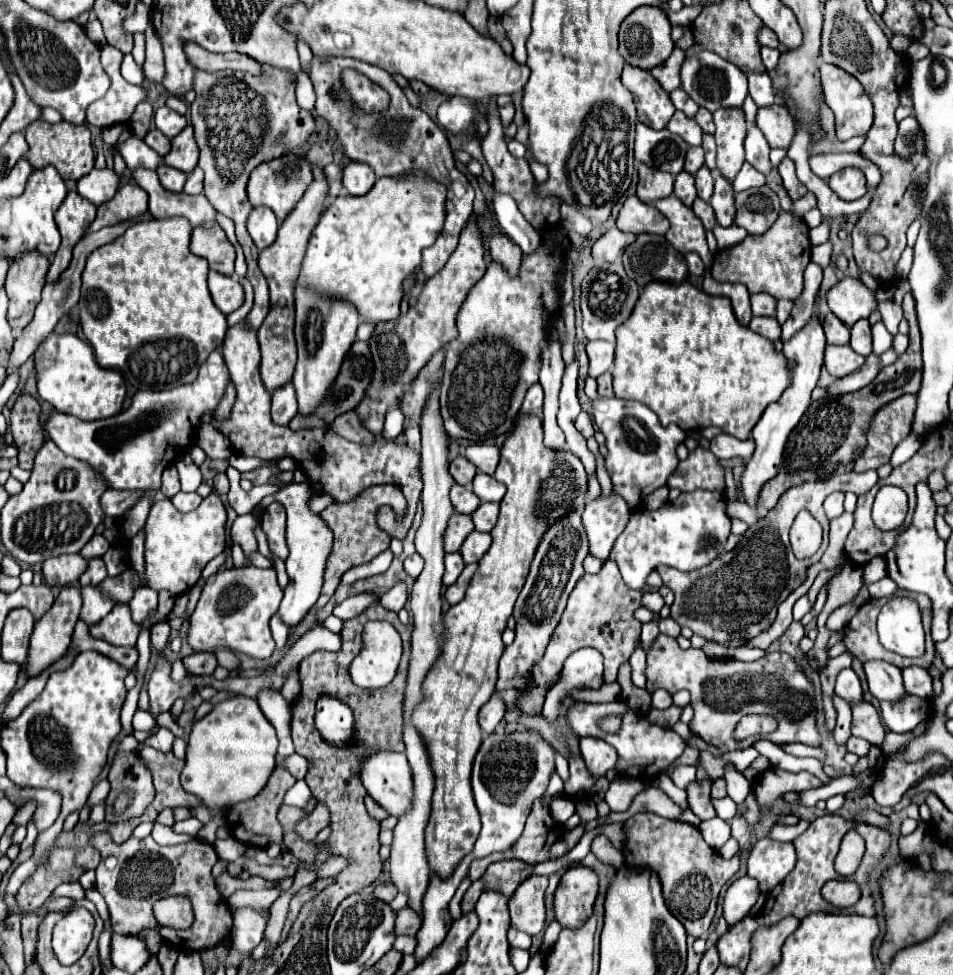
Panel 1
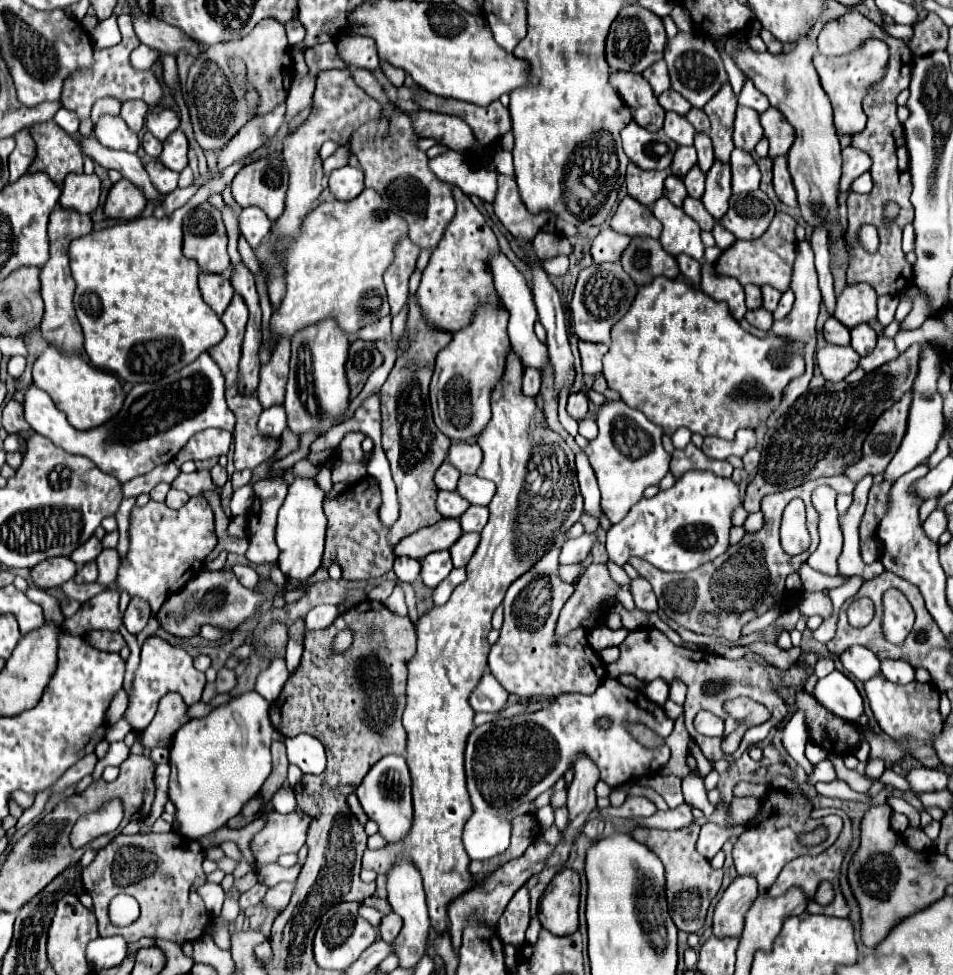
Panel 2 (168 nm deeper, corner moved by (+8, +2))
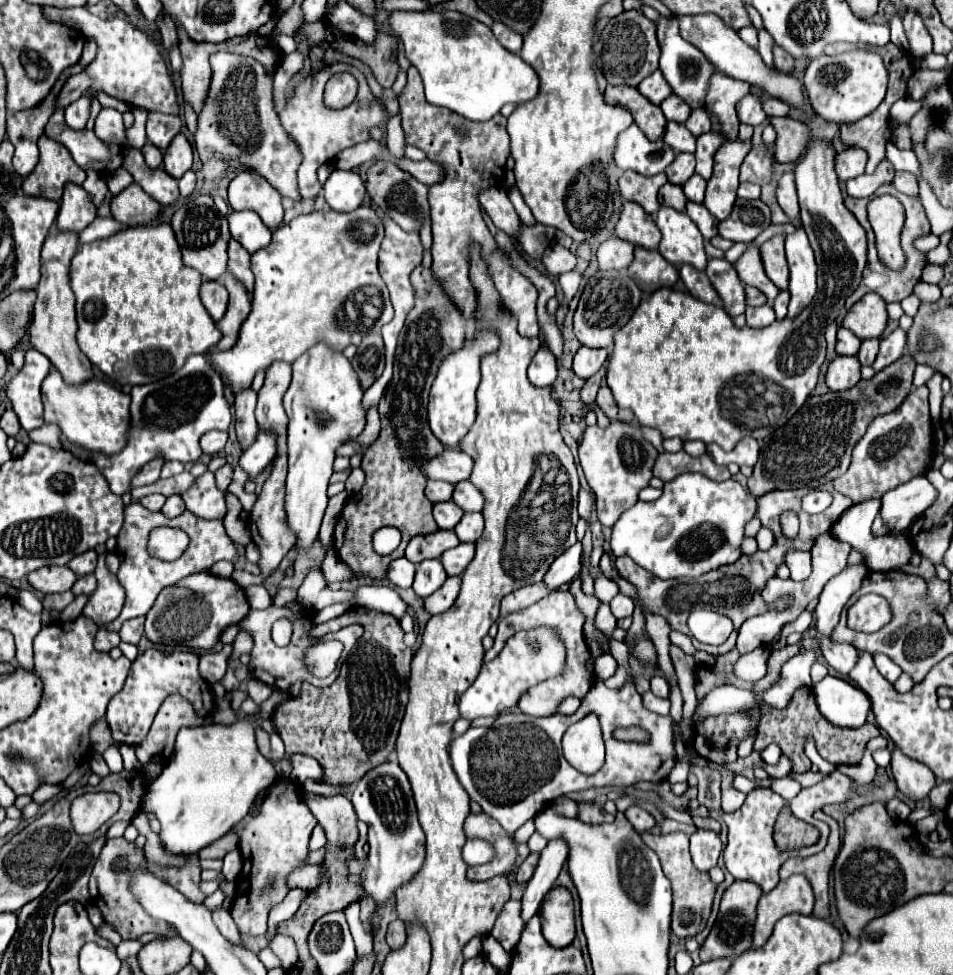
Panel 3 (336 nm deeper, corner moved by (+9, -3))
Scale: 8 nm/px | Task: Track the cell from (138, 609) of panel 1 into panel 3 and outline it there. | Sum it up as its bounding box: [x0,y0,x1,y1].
[120,618,144,644]

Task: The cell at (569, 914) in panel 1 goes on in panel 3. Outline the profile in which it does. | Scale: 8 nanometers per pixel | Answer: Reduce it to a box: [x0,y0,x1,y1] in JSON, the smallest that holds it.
[540,888,576,948]

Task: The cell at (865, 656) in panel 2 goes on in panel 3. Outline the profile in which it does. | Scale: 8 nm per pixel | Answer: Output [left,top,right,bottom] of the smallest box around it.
[812,630,858,676]

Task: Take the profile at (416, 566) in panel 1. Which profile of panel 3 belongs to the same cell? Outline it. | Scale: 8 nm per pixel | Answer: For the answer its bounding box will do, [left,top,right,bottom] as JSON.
[386,558,414,588]

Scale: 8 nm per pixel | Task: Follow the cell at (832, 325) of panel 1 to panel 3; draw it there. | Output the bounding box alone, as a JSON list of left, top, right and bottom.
[836,328,860,356]

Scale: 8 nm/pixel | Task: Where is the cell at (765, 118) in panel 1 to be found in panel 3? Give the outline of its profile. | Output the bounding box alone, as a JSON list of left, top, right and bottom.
[770,116,812,162]

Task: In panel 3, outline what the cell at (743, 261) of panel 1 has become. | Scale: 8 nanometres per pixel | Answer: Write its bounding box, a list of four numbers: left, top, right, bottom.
[760,234,788,288]

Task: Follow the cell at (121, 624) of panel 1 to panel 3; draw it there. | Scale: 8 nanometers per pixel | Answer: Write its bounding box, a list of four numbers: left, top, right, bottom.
[84,554,124,624]

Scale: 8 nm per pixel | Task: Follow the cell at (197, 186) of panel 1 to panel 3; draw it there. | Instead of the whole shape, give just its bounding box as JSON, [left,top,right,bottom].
[180,170,196,196]

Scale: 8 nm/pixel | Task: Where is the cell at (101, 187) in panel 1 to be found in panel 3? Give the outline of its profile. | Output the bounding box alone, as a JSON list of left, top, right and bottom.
[56,184,96,232]

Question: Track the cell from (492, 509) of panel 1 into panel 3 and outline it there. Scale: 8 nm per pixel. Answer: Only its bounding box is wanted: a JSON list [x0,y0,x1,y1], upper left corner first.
[454,512,484,542]

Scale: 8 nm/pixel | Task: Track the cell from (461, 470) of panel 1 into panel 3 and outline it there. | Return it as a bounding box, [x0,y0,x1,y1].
[426,480,454,504]

